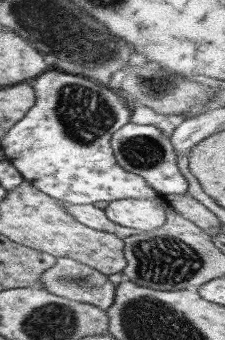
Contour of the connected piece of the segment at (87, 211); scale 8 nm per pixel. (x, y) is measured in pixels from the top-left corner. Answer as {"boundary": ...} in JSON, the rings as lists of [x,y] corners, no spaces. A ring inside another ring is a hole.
{"boundary":[[[66,201],[60,202],[64,205],[64,208],[77,221],[79,221],[79,223],[85,224],[87,227],[97,229],[99,231],[114,233],[117,237],[121,237],[123,239],[141,232],[138,229],[116,224],[106,216],[103,209],[93,206],[93,204],[75,205],[67,203]]]}

